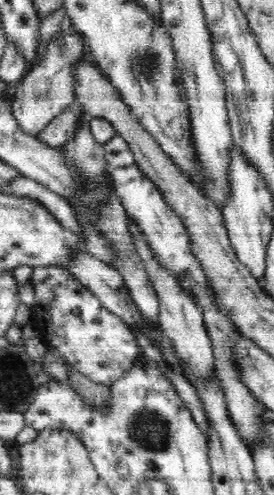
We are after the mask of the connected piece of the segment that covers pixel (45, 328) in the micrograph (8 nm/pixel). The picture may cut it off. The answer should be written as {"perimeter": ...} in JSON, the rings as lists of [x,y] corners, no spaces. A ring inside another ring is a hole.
{"perimeter":[[[58,267],[33,268],[30,282],[32,284],[32,301],[30,324],[38,333],[38,338],[47,348],[55,348],[61,359],[72,366],[78,373],[100,385],[111,386],[120,377],[126,375],[134,367],[149,367],[148,361],[142,356],[136,333],[132,331],[118,316],[104,309],[102,302],[80,283],[70,271]]]}

